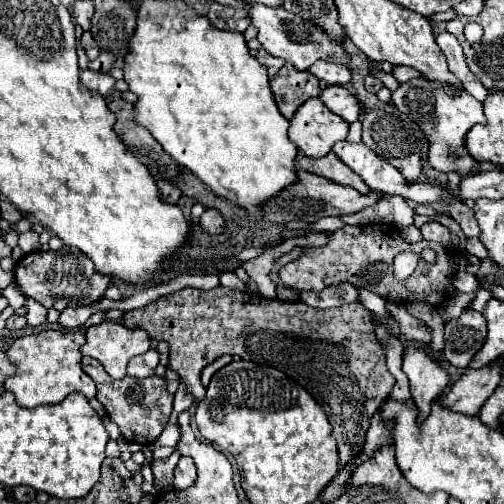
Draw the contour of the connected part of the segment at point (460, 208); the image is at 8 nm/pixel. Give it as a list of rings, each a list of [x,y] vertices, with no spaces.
[[[450,199],[450,203],[448,203],[448,215],[456,223],[460,223],[460,227],[462,227],[462,231],[464,231],[466,237],[480,237],[480,227],[478,227],[478,221],[474,217],[474,211],[466,203],[462,203],[458,199]]]

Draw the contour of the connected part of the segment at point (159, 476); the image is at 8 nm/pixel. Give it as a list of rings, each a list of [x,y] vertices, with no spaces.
[[[175,450],[169,458],[153,460],[151,464],[155,485],[163,492],[173,489],[174,470],[180,457],[179,452]]]

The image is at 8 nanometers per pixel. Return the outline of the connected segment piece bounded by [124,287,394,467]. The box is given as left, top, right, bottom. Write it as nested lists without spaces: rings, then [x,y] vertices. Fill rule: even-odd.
[[[184,287],[142,309],[126,311],[124,325],[128,329],[142,327],[152,339],[170,345],[168,369],[180,375],[194,401],[202,401],[206,395],[200,381],[202,369],[220,355],[240,355],[246,361],[268,363],[284,371],[326,411],[338,441],[340,467],[350,465],[362,453],[370,419],[394,387],[394,379],[386,369],[384,347],[380,347],[364,307],[314,309],[302,301],[286,303],[228,287],[214,287],[210,291]]]

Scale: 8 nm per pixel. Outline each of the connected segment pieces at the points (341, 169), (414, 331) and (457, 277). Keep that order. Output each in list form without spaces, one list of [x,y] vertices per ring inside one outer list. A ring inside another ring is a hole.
[[[332,151],[328,155],[324,155],[324,157],[320,157],[320,159],[314,159],[314,157],[308,157],[308,155],[300,153],[298,167],[304,169],[304,171],[308,171],[308,173],[332,179],[336,183],[360,189],[360,193],[368,193],[370,191],[368,185],[344,161],[340,161]]]
[[[387,302],[386,307],[391,316],[399,322],[401,333],[408,339],[430,344],[432,330],[423,321],[413,317],[400,303]]]
[[[457,271],[454,274],[454,286],[463,293],[475,292],[478,288],[478,280],[466,271]]]

